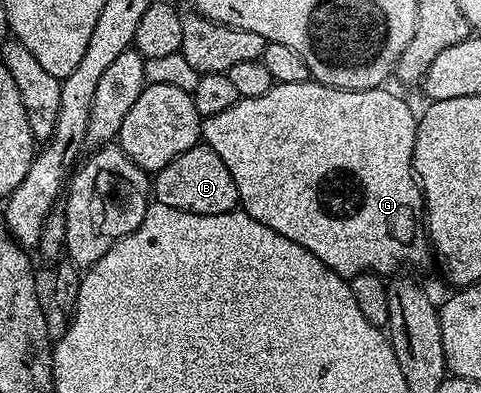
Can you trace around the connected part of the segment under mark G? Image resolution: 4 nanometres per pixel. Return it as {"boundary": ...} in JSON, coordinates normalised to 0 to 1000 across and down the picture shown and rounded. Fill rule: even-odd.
{"boundary":[[[642,209],[638,214],[568,211],[553,239],[536,249],[501,249],[478,280],[462,280],[462,290],[430,298],[420,316],[420,356],[435,377],[470,412],[470,433],[478,433],[478,453],[486,453],[486,473],[495,473],[499,496],[497,527],[520,555],[561,575],[586,606],[603,606],[603,616],[620,616],[653,656],[661,656],[686,687],[705,702],[730,707],[755,692],[784,692],[794,705],[823,697],[830,682],[848,682],[854,672],[873,672],[894,651],[894,613],[886,578],[881,537],[881,491],[857,435],[857,361],[865,344],[869,313],[867,288],[832,244],[805,234],[805,221],[769,229],[711,229],[688,224],[676,214]]]}

